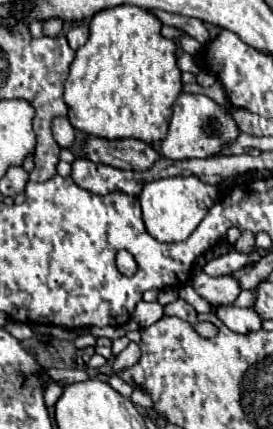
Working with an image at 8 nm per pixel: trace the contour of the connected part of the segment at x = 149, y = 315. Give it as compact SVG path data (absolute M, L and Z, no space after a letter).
M140 300L136 304L132 320L136 320L142 328L146 328L146 326L158 322L162 316L164 316L164 310L162 310L162 306L158 302L144 302L144 300Z

